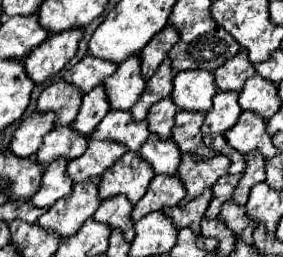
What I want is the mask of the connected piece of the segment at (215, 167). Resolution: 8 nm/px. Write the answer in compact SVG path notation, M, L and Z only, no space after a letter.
M215 155L209 161L201 161L199 157L181 157L181 165L177 169L177 175L187 191L187 195L181 199L179 205L187 205L191 199L199 197L207 187L211 187L219 177L227 173L229 159L225 155Z

